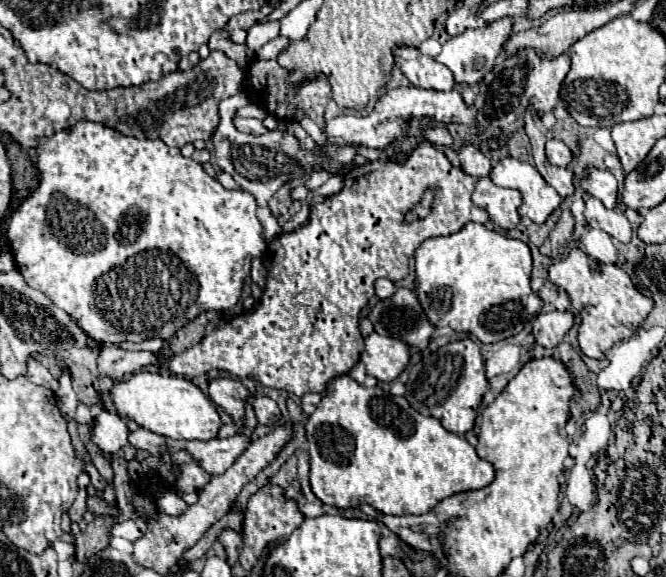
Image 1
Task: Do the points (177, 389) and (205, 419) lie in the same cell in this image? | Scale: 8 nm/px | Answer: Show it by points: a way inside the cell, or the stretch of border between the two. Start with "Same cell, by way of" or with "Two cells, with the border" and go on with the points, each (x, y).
Same cell, by way of (186, 408)

